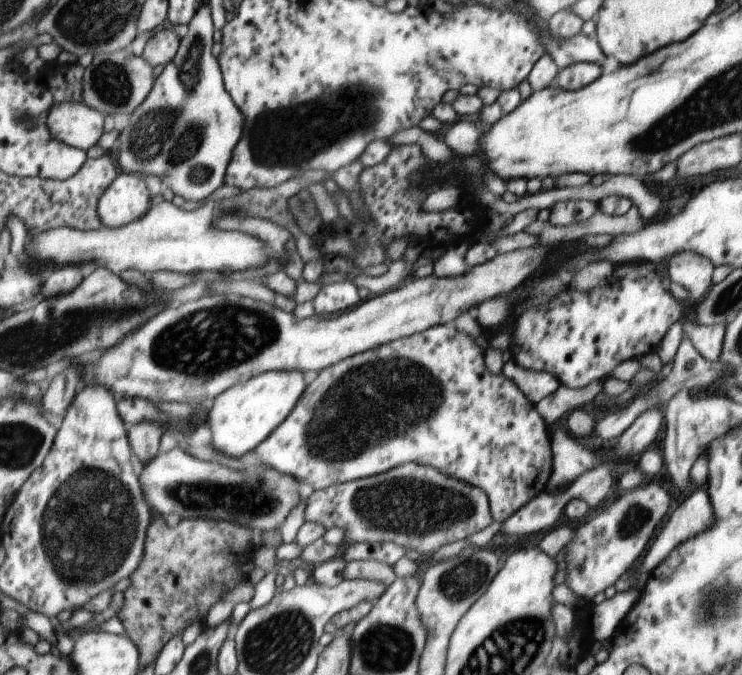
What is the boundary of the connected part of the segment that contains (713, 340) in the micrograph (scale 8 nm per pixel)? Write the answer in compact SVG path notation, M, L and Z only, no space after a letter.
M695 321L683 322L683 336L688 336L694 348L702 355L702 358L708 362L720 360L722 354L722 345L725 337L725 326L718 325L699 325Z

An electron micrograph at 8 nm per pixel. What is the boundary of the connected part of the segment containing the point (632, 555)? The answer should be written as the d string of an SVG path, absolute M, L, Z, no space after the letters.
M646 482L618 496L608 508L600 510L598 516L577 528L574 538L562 550L566 553L566 586L586 602L598 592L604 592L632 568L668 510L670 494L658 482Z

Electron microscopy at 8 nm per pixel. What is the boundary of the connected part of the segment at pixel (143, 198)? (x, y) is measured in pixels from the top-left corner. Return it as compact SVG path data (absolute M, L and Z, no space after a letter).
M122 170L100 203L100 216L106 227L120 228L146 216L152 205L148 182L141 175Z

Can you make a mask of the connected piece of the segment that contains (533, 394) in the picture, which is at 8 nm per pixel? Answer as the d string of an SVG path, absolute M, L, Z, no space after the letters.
M509 359L508 362L503 365L501 373L504 374L508 380L512 380L512 382L522 390L522 394L535 405L538 400L554 394L561 385L556 376L546 374L546 372L526 370L526 368L518 366L512 359Z

